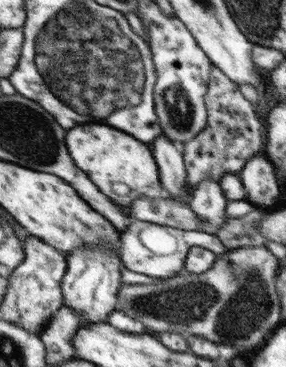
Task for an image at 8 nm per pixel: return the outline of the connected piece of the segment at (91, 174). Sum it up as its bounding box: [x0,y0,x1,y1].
[66,124,162,206]

